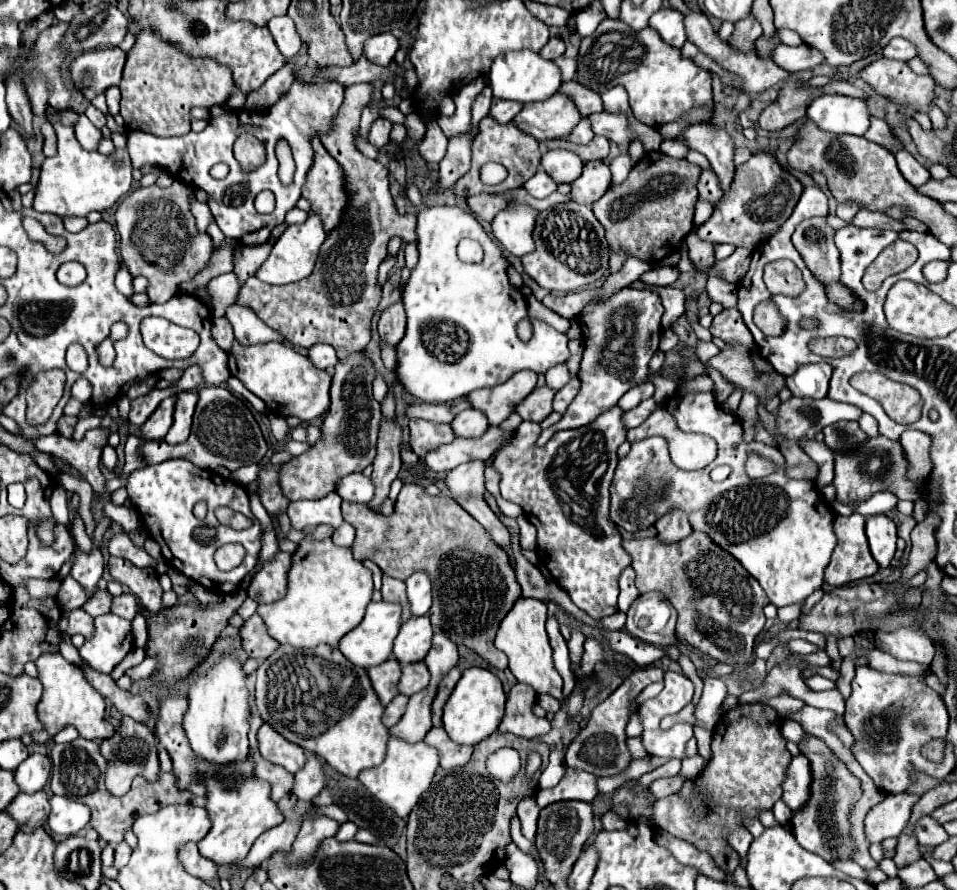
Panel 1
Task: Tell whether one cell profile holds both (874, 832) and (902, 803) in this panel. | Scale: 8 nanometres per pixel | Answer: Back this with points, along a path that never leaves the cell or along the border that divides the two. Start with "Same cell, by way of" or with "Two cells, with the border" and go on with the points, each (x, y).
Same cell, by way of (891, 822)

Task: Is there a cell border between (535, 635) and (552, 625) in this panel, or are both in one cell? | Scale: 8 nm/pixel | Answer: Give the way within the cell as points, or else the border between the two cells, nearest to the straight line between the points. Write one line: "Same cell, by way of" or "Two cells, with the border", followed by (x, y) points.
Two cells, with the border (548, 617), (546, 622), (546, 632), (549, 636), (549, 643), (552, 649), (554, 668), (559, 672), (559, 675), (561, 675), (564, 681), (563, 689)

